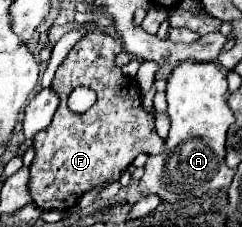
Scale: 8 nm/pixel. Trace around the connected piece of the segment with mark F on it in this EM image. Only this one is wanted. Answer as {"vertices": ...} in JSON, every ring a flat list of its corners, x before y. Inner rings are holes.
{"vertices":[[94,30,78,40,58,66,52,90,60,98,60,106,52,124,34,136,36,158,30,166,28,190,38,208,70,210,90,188,102,182,116,182,140,152,160,154,166,150,164,140,154,130,154,118,142,108,138,82,132,82,114,64,120,52,120,40,102,30],[78,86,88,86,98,94,96,104,84,114,72,112,66,104,70,92]]}

